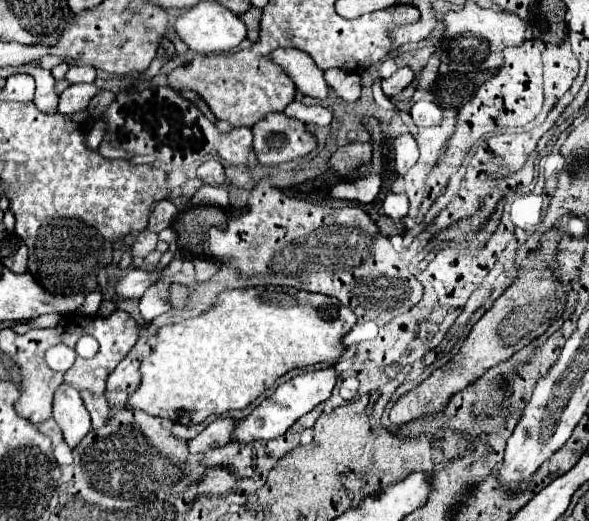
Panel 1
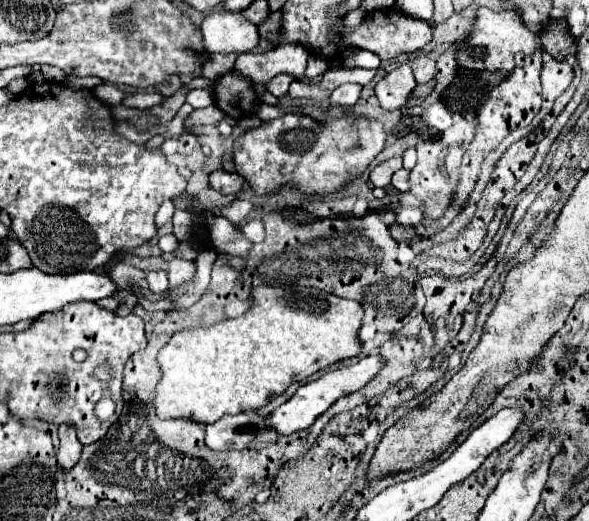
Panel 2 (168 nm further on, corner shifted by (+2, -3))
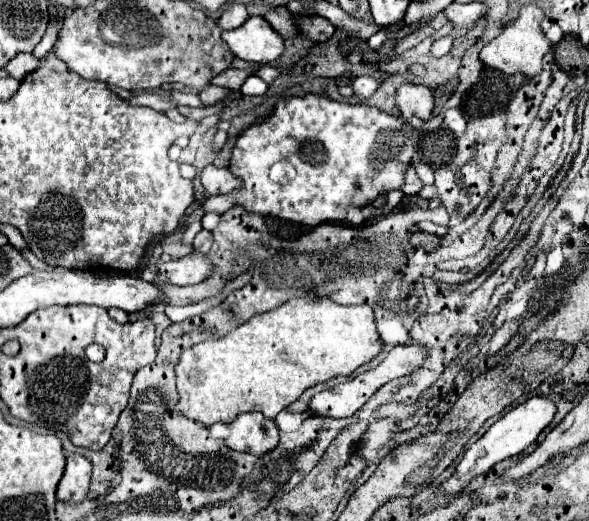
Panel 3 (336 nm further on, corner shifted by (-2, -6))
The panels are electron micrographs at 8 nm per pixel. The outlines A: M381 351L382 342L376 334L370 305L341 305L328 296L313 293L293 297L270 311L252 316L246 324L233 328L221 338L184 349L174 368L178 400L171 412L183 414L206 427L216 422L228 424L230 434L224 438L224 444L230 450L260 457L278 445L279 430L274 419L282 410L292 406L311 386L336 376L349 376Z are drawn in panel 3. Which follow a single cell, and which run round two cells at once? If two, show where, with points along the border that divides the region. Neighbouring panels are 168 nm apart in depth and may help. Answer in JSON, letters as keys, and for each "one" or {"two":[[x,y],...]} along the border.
{"A":{"two":[[273,419],[259,411],[247,411],[237,414],[228,424]]}}

